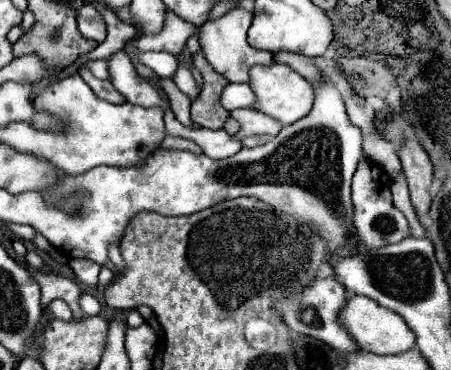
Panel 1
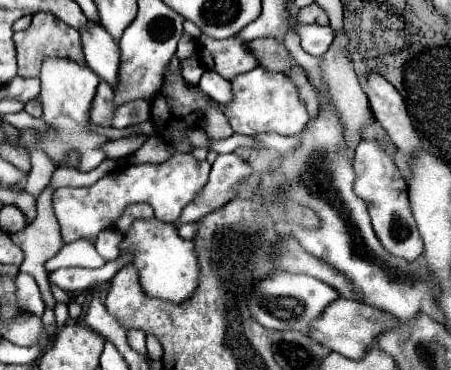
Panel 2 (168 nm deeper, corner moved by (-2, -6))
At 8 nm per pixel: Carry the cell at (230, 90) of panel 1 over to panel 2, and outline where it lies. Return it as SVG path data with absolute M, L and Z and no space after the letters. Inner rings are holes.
M204 71L202 77L200 77L200 83L198 87L208 95L212 97L216 103L230 103L232 101L232 87L230 87L230 81L222 79L218 73L212 73L212 71Z

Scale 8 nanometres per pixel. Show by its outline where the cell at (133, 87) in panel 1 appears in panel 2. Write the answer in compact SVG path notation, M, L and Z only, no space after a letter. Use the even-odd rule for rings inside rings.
M88 23L88 27L84 31L80 31L80 35L82 35L88 67L114 89L120 79L118 41L112 39L112 35L96 23Z

